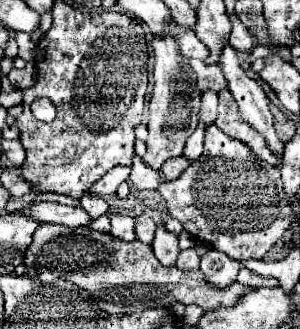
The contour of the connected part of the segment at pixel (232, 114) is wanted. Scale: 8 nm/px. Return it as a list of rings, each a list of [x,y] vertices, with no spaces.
[[[226,88],[218,92],[218,118],[216,118],[216,126],[224,134],[228,134],[228,136],[232,136],[232,138],[236,138],[240,142],[244,142],[256,154],[256,158],[260,158],[260,160],[276,166],[278,158],[274,158],[274,154],[268,150],[264,138],[254,128],[250,128],[250,124],[246,124],[240,118],[238,106],[236,106],[232,94]]]

